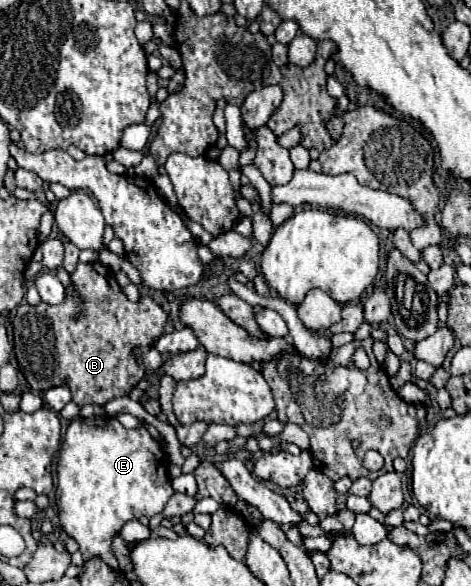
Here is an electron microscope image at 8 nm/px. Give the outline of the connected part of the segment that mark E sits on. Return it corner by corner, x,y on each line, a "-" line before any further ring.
113,417
99,419
75,419
67,427
61,451
57,457
57,487
59,487
59,521
63,531
79,543
83,559
103,559
111,569
119,569
117,557
111,551
113,537
121,531
123,523
139,517
153,517
163,511
165,503
173,495
169,475
165,475
165,451
153,441
147,429
125,429

